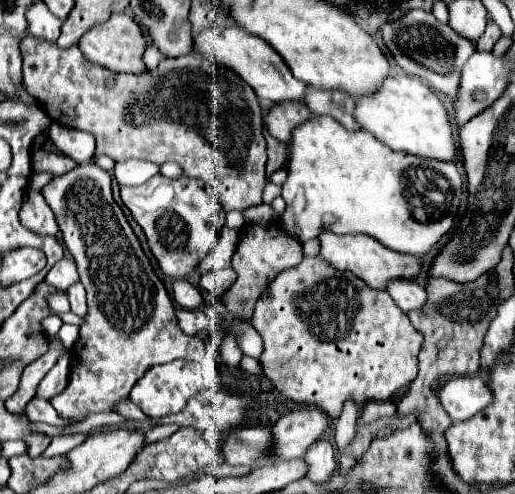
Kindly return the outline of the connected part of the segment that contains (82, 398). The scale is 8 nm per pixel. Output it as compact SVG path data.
M93 163L77 165L69 173L53 177L53 181L49 181L41 189L41 193L55 213L65 247L77 261L77 269L81 273L81 283L87 289L89 303L85 325L81 325L81 337L73 347L73 355L79 359L79 371L73 369L67 389L51 399L51 405L55 407L59 417L69 421L83 421L91 413L115 411L115 405L129 399L131 387L155 363L167 363L173 359L201 361L201 355L205 355L205 343L199 337L185 335L177 325L173 299L169 297L161 279L155 275L147 255L139 245L139 239L135 237L121 207L111 195L111 175Z

